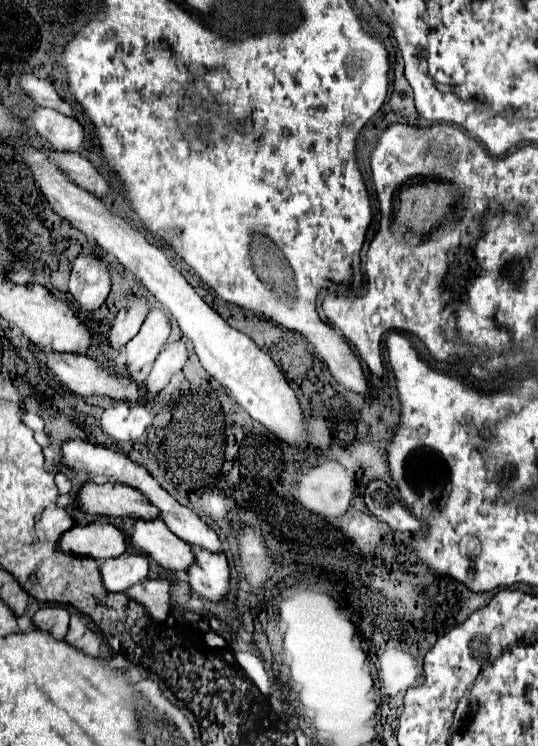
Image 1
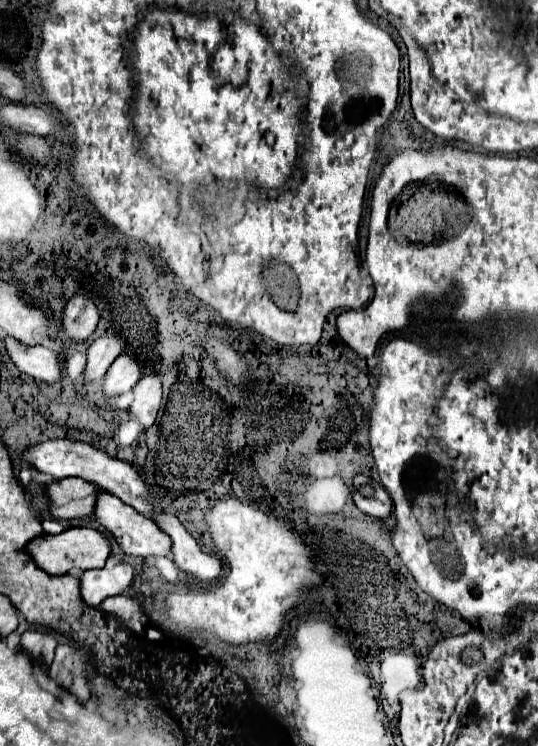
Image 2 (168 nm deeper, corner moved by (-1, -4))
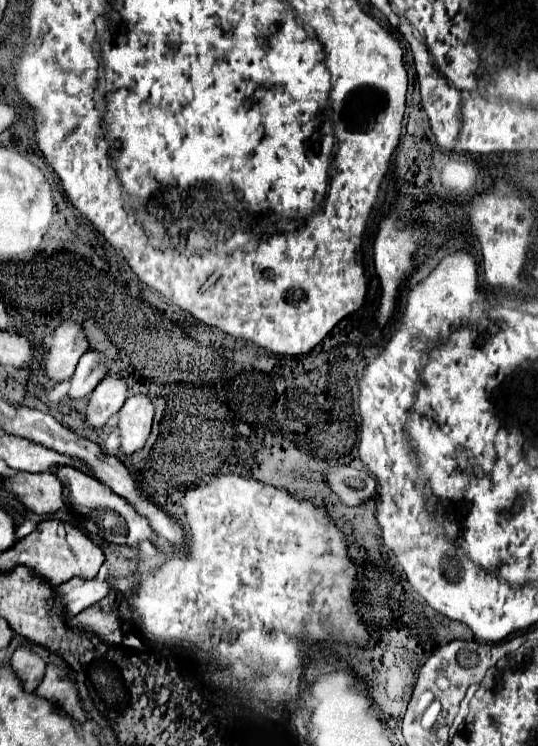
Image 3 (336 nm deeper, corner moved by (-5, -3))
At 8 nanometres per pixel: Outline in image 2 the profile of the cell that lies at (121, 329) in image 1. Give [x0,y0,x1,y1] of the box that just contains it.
[83,334,125,384]

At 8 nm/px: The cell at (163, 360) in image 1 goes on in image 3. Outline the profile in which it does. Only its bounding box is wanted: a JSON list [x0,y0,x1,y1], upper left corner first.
[119,395,153,455]

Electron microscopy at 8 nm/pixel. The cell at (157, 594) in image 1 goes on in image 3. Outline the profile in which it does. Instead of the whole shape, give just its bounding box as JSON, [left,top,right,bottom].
[73,603,123,643]

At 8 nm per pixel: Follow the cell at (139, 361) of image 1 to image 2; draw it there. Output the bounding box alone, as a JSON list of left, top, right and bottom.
[103,354,141,400]

